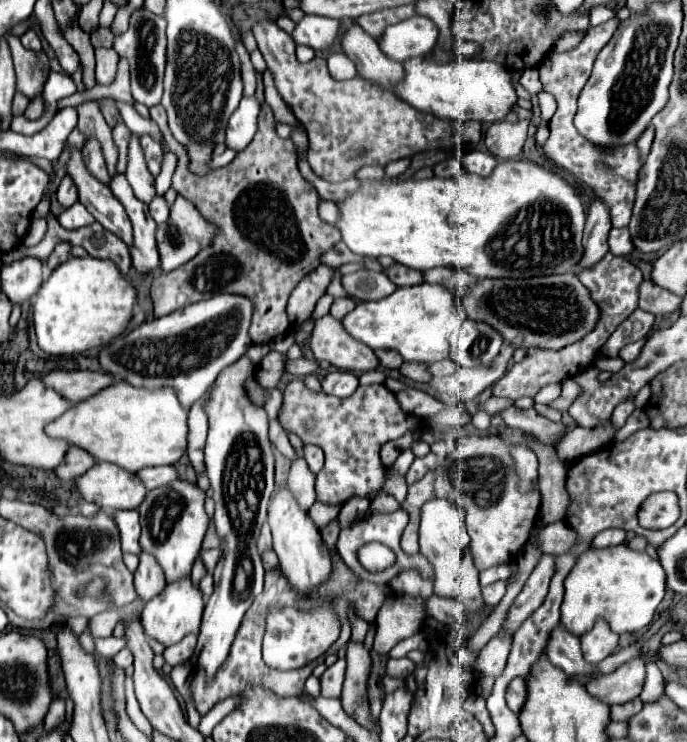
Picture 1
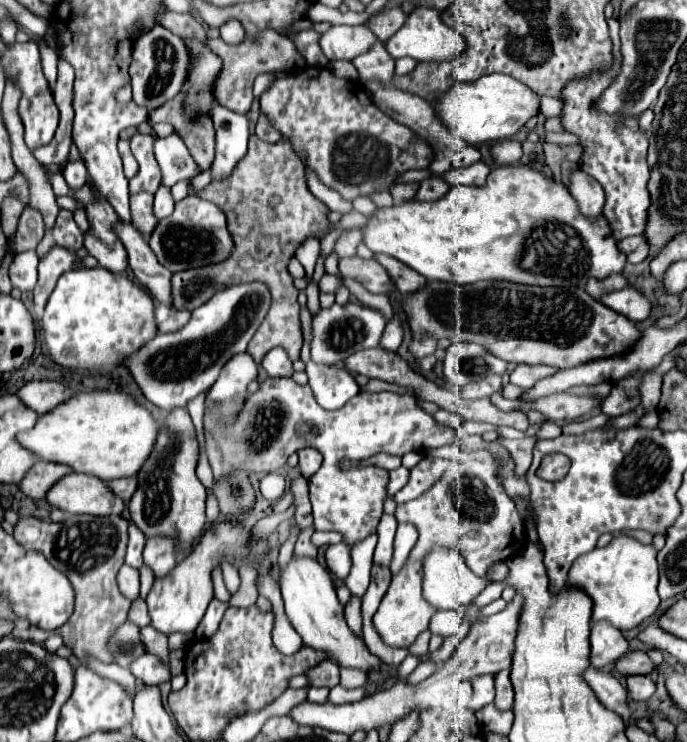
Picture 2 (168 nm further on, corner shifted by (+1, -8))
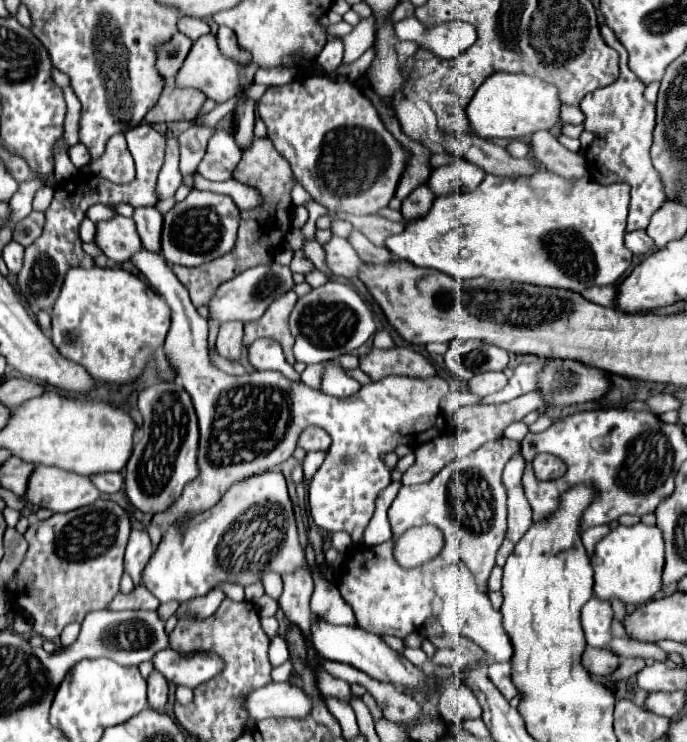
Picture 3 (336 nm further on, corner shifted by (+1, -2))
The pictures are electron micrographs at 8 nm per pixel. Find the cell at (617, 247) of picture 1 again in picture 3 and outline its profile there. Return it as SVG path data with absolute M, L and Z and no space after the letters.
M636 230L636 232L628 232L626 238L626 248L632 252L632 254L648 254L652 252L654 248L654 242L650 240L650 236L646 234L646 230Z

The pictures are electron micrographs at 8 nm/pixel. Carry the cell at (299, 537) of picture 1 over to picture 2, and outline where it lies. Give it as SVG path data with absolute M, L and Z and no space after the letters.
M292 558L290 564L280 572L280 588L286 606L286 616L292 622L294 630L302 636L302 642L306 646L324 652L328 660L332 660L340 668L356 668L362 672L374 672L382 668L382 660L374 656L364 644L364 640L348 628L330 574L324 566L318 564L318 560Z

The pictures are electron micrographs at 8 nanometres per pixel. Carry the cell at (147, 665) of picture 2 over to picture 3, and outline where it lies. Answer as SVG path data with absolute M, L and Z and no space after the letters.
M166 648L154 654L152 664L154 664L154 670L160 672L166 680L174 684L184 684L190 688L222 672L222 660L218 660L218 656L214 656L212 652L196 652L194 656L178 656L178 652L174 652L172 648Z

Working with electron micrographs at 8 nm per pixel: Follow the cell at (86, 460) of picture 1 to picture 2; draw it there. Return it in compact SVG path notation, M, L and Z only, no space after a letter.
M38 460L30 472L24 474L22 482L18 484L20 492L32 500L40 500L46 496L48 488L60 480L64 474L72 472L68 466L62 466L62 464L54 464L54 462L44 462L44 460Z

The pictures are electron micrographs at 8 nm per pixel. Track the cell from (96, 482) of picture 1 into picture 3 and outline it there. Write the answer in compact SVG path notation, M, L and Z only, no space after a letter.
M36 466L28 484L28 500L52 512L70 512L94 504L100 498L90 478L56 466Z

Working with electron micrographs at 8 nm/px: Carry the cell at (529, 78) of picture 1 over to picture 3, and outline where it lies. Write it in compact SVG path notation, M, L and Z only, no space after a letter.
M562 104L562 106L560 106L560 120L562 120L562 122L570 122L570 124L582 124L584 116L580 114L580 110L578 110L576 106Z

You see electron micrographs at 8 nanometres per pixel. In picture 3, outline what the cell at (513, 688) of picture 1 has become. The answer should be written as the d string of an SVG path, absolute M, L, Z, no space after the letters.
M494 662L494 664L490 664L488 666L488 678L494 682L494 686L502 692L502 696L506 700L512 700L518 694L514 684L510 684L510 664L508 662L504 662L504 664Z

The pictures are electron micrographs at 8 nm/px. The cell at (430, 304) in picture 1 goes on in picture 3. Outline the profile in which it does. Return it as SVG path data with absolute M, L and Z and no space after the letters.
M330 280L324 286L314 288L310 294L298 298L294 314L290 316L290 332L296 338L296 344L294 344L296 360L304 362L304 364L320 364L324 360L338 360L342 354L350 354L352 350L360 348L376 332L376 322L374 322L372 310L358 296L356 290L352 290L350 286L346 286L342 282Z

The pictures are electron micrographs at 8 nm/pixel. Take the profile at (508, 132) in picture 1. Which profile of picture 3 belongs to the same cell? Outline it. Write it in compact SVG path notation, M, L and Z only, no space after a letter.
M512 140L506 150L508 150L514 158L526 158L526 154L528 154L528 144L522 142L522 140Z

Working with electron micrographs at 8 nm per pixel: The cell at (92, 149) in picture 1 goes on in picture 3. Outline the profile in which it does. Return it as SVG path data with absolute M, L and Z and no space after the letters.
M116 214L110 220L96 224L96 246L106 254L106 258L122 264L130 260L140 244L134 220Z

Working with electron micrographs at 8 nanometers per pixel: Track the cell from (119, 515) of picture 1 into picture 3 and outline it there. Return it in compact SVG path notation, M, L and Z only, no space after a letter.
M134 528L130 534L126 556L124 556L124 572L128 572L136 584L150 556L152 556L152 544L150 544L148 532L144 528Z

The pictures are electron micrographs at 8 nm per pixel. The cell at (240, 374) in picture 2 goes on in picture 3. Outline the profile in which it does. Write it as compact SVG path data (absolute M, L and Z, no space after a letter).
M230 322L230 324L222 324L220 326L216 348L218 348L218 354L222 358L232 360L232 362L240 362L242 348L244 348L242 346L242 338L244 338L242 326L244 324L238 324L238 322Z

